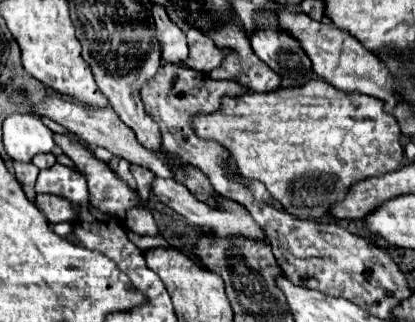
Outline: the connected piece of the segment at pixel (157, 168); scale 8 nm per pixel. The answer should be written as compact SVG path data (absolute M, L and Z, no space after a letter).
M44 98L36 110L36 114L42 114L42 116L48 116L52 118L54 122L58 122L60 126L64 126L68 132L76 134L78 138L82 138L88 146L96 148L96 146L102 146L106 150L110 150L114 156L120 156L120 158L126 158L128 162L132 164L138 164L138 166L144 166L148 170L152 170L156 176L160 178L174 178L174 168L170 166L170 162L166 160L166 154L158 154L158 152L152 152L148 148L144 148L134 130L128 128L126 124L122 124L122 120L118 120L118 116L112 112L112 108L86 108L86 106L80 106L80 104L74 104L74 102L66 102L66 100L60 100L60 98Z

